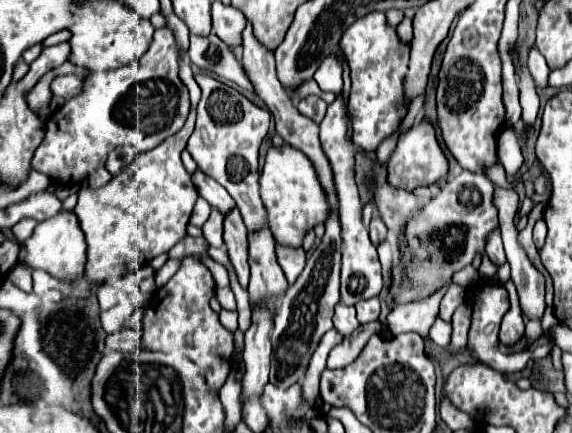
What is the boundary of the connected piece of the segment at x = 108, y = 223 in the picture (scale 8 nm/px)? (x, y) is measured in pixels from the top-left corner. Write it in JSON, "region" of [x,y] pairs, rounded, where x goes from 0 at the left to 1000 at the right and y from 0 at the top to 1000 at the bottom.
{"region":[[[334,242],[323,289],[302,312],[281,326],[274,344],[243,353],[229,381],[215,386],[208,404],[198,404],[191,423],[173,436],[142,432],[131,497],[152,557],[152,603],[145,640],[135,649],[135,677],[110,677],[128,691],[152,691],[163,658],[180,654],[194,626],[222,617],[240,626],[281,584],[292,584],[309,557],[327,543],[327,515],[344,464],[344,436],[334,423],[334,404],[323,395],[316,349],[327,335],[341,289],[341,252]]]}

